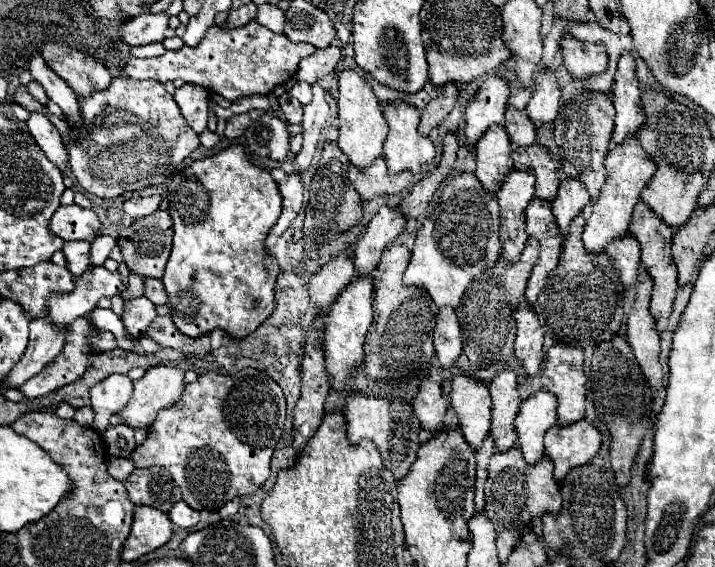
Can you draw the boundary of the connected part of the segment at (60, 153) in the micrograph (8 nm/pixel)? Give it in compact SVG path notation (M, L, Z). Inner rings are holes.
M32 112L26 126L28 126L30 134L34 136L36 144L48 156L48 160L52 160L52 164L56 164L56 168L60 172L66 172L68 170L68 154L66 154L66 146L62 144L60 132L54 128L54 124L46 116Z

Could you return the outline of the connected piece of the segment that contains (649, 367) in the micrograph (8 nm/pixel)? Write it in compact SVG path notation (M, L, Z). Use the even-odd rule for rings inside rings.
M642 272L642 280L636 290L636 302L628 314L626 338L650 386L660 388L664 378L662 366L658 362L660 334L656 330L656 320L650 314L650 294L652 294L652 278L648 276L648 272Z

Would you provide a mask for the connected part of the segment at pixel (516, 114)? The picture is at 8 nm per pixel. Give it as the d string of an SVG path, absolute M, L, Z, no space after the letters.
M508 106L506 110L506 130L510 134L512 146L530 146L536 142L536 126L534 122L528 118L526 110L518 110L514 106Z

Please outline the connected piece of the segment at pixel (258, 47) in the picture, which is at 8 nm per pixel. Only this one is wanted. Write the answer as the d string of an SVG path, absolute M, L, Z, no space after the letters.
M256 20L240 28L210 26L196 48L182 46L174 52L164 52L158 58L130 58L124 64L124 72L134 80L184 80L200 84L208 90L222 94L226 100L236 102L252 94L270 94L278 84L288 82L302 58L314 54L312 44L292 44L284 34L274 34L272 30L260 26Z

